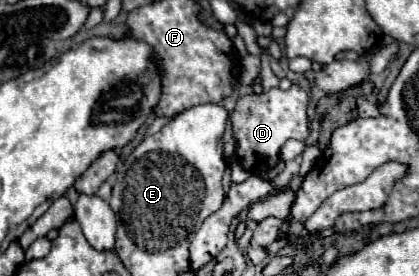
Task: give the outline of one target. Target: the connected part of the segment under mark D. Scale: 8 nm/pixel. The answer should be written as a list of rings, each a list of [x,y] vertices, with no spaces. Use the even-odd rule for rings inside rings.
[[[291,85],[289,91],[271,89],[261,95],[245,95],[237,101],[231,113],[233,135],[237,139],[237,157],[243,167],[255,175],[271,169],[279,161],[279,149],[287,139],[307,139],[309,137],[309,117],[307,117],[309,95],[299,87]]]

